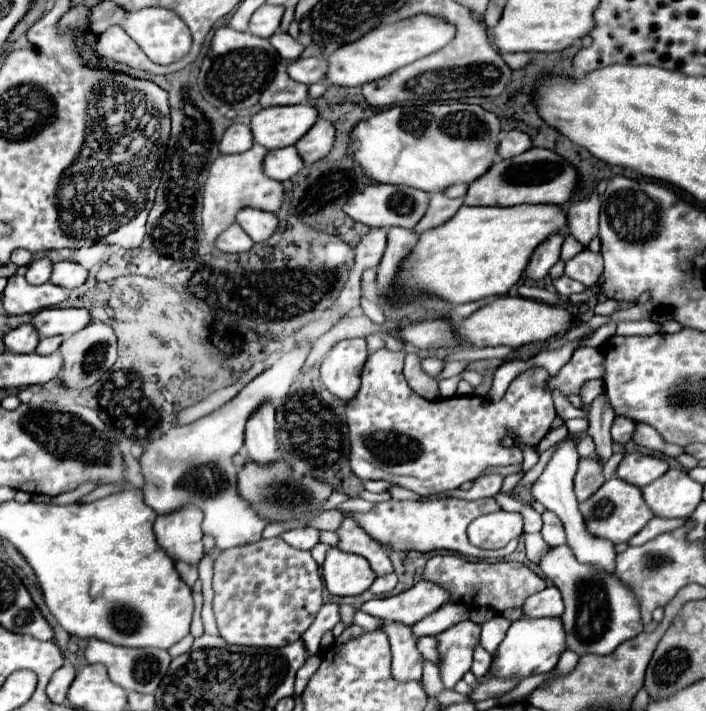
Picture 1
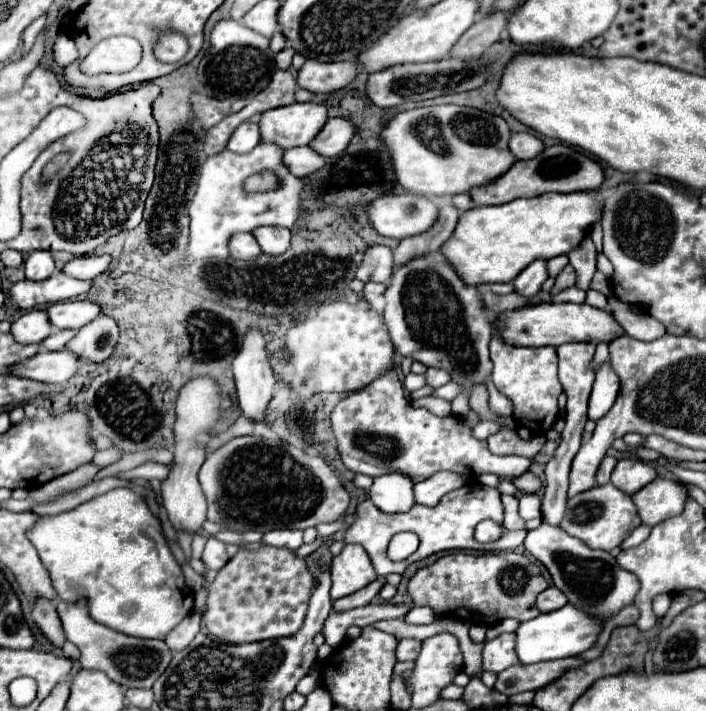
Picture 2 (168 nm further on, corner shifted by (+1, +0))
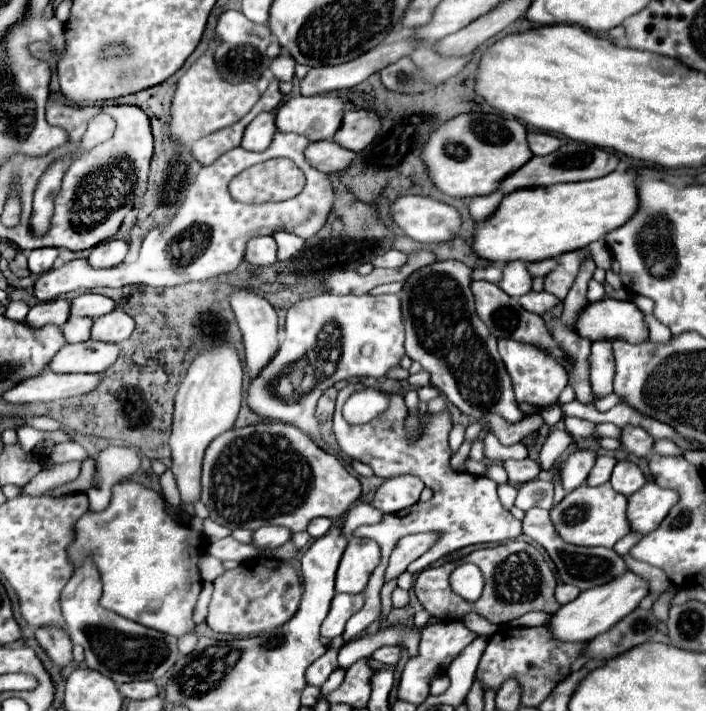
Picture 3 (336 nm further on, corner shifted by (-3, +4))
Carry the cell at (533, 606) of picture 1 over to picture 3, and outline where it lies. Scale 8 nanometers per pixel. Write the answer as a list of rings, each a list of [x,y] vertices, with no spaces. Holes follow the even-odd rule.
[[[560,583],[560,585],[556,587],[554,597],[556,597],[556,601],[558,601],[560,605],[564,605],[564,603],[574,601],[574,599],[578,597],[578,593],[580,593],[580,589],[574,589],[572,585],[564,585],[564,583]]]

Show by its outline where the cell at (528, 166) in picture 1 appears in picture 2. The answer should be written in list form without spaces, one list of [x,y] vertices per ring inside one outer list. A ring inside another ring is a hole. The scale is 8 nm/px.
[[[568,145],[546,147],[538,157],[528,161],[516,161],[498,181],[492,181],[470,191],[476,205],[502,205],[518,197],[538,197],[542,193],[572,193],[572,191],[590,191],[598,189],[604,181],[604,171],[598,161],[574,151]]]

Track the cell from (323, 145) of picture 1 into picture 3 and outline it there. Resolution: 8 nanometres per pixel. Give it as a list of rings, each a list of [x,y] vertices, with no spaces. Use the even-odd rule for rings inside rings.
[[[346,111],[334,141],[350,151],[362,151],[378,135],[380,121],[374,111]]]

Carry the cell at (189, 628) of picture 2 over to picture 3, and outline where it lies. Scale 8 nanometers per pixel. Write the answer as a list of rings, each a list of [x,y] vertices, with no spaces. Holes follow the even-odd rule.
[[[190,631],[190,633],[182,635],[182,637],[178,637],[178,649],[180,649],[180,653],[188,655],[196,647],[196,639],[198,639],[196,631]]]

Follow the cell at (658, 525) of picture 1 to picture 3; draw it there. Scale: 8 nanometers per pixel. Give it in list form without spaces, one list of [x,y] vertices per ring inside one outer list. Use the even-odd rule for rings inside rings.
[[[628,533],[626,537],[622,537],[622,539],[614,545],[614,551],[616,551],[618,555],[626,555],[626,553],[628,553],[640,539],[642,539],[640,533]]]

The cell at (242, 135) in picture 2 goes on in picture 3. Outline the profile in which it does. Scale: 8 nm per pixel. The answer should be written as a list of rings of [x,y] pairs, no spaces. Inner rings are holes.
[[[260,113],[244,131],[242,137],[242,147],[246,151],[264,151],[270,141],[272,135],[276,133],[276,125],[274,125],[274,113]]]

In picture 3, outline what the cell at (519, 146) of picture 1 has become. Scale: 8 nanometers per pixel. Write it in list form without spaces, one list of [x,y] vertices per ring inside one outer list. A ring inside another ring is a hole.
[[[528,133],[526,141],[534,155],[550,155],[554,149],[558,149],[562,145],[562,141],[558,137],[548,135],[548,133]]]

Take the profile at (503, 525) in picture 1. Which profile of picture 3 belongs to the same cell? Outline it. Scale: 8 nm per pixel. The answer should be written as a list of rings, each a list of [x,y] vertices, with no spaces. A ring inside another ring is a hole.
[[[534,479],[530,483],[524,483],[518,487],[518,497],[516,497],[516,505],[518,509],[552,509],[552,497],[554,497],[554,487],[552,481],[540,481]]]

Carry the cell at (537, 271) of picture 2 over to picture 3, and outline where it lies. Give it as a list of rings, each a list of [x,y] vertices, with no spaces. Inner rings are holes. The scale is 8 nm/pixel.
[[[512,261],[510,265],[502,267],[502,281],[500,287],[510,295],[510,297],[522,297],[522,293],[532,291],[532,281],[534,277],[530,275],[530,271],[526,269],[524,263],[520,261]]]

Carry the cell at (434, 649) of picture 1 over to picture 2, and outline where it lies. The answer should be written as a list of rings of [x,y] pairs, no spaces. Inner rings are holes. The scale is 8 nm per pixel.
[[[402,639],[396,647],[396,659],[398,661],[414,661],[418,657],[418,651],[420,651],[420,641],[416,639]]]

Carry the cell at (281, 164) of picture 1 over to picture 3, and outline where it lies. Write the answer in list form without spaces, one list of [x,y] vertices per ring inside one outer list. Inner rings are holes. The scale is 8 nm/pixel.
[[[326,139],[310,143],[304,151],[304,157],[314,169],[322,173],[334,173],[350,165],[350,157],[354,157],[354,151],[342,149],[338,143]]]

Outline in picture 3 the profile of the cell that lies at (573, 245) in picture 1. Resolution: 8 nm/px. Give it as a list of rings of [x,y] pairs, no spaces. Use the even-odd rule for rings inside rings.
[[[546,259],[546,261],[538,261],[538,263],[526,263],[526,265],[528,265],[528,269],[530,269],[530,273],[532,273],[534,277],[546,277],[550,271],[556,269],[558,261]]]

